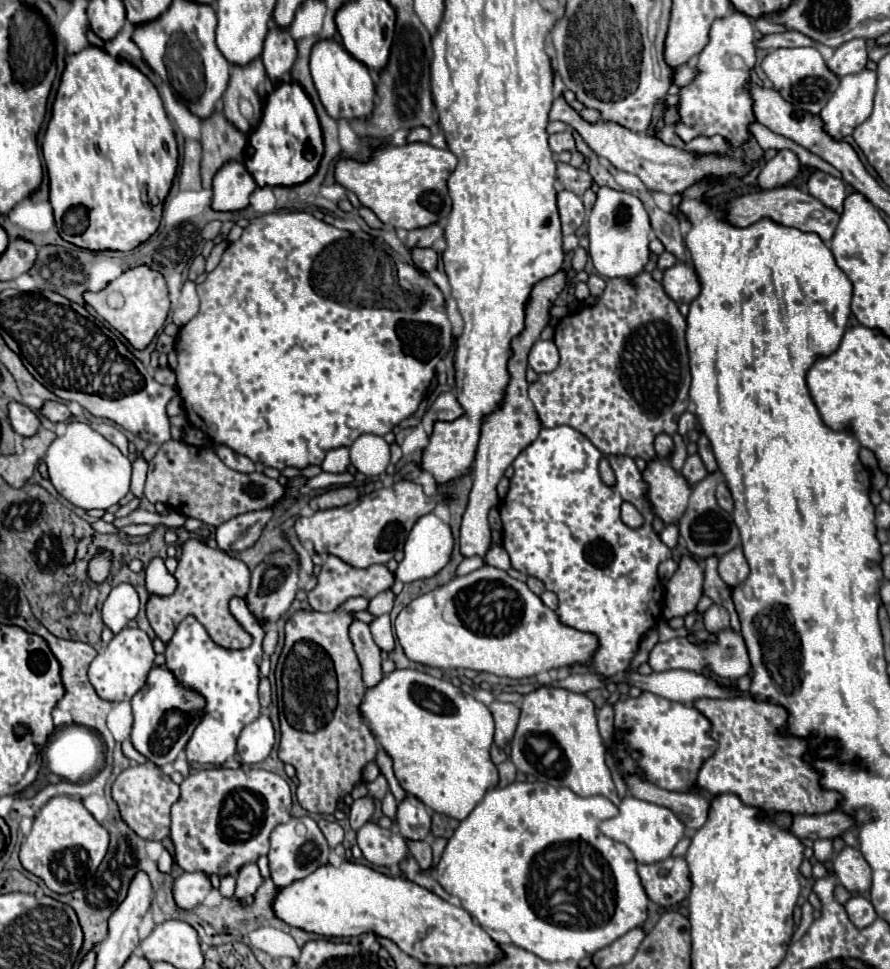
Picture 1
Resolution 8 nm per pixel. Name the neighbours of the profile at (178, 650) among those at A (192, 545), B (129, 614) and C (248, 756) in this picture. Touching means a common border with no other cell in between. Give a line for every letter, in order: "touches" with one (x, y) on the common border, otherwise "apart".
A: touches (210, 635)
B: apart
C: touches (241, 730)

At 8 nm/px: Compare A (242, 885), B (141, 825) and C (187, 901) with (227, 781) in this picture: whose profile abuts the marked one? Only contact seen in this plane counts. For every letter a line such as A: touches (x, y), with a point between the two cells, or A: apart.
A: touches (245, 866)
B: touches (170, 810)
C: touches (198, 871)

